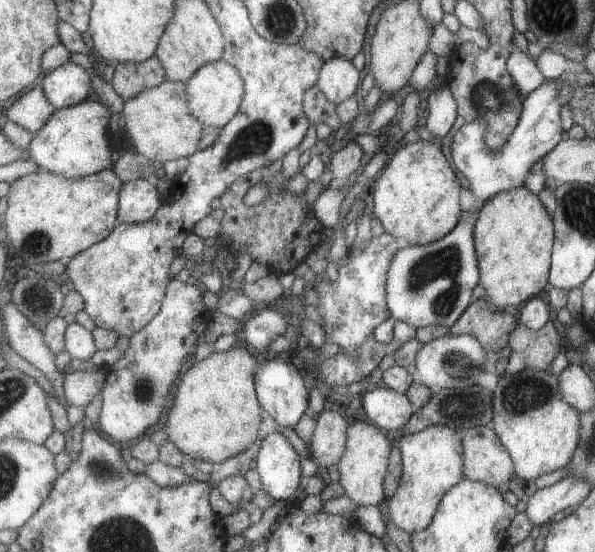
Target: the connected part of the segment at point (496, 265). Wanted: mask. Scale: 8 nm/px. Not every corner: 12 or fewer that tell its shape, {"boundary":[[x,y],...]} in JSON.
{"boundary":[[525,185],[473,229],[485,300],[503,311],[548,282],[552,215]]}

